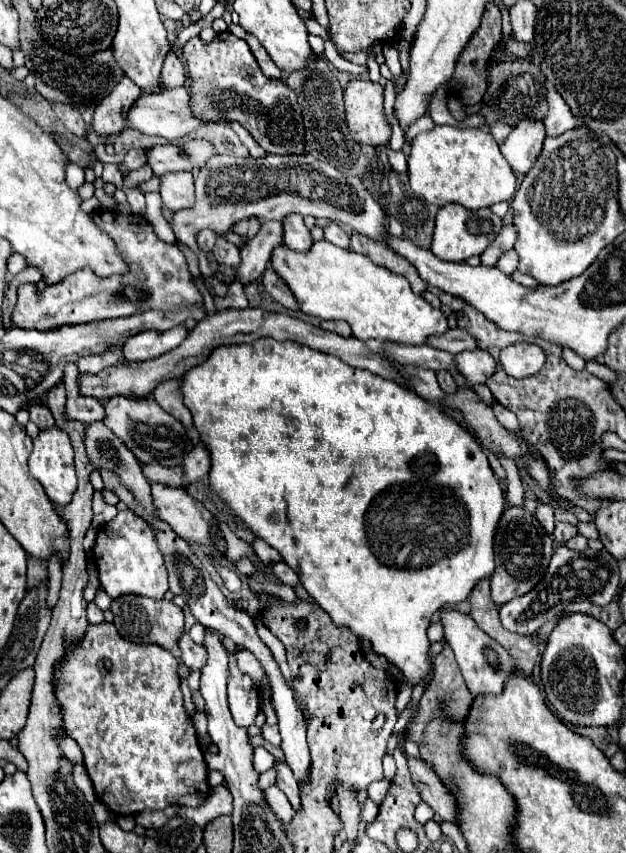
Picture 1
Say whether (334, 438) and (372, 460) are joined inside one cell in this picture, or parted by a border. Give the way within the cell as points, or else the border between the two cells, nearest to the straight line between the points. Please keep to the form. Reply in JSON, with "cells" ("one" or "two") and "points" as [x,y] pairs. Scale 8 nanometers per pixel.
{"cells":"one","points":[[350,451]]}

